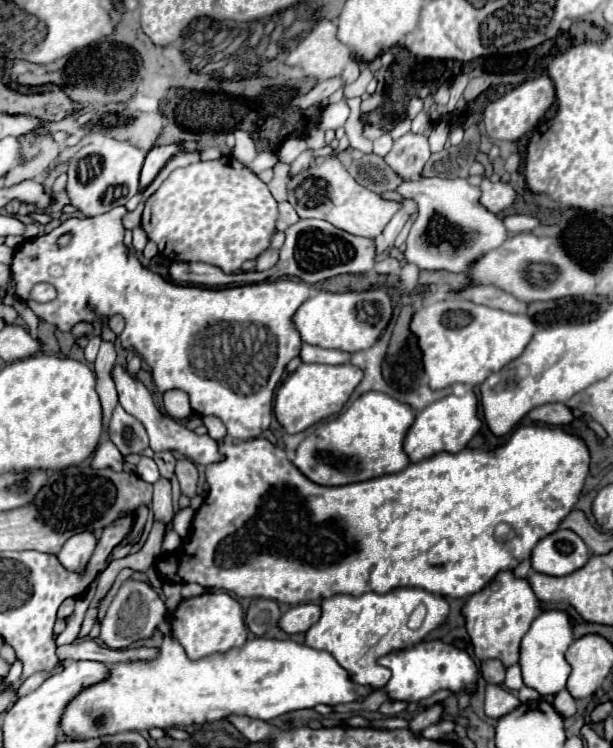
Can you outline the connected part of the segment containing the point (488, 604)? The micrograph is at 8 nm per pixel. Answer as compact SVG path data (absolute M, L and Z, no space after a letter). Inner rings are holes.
M511 572L497 574L497 578L485 590L473 594L463 608L467 620L467 634L471 638L475 656L481 662L497 658L505 666L517 664L521 638L525 636L533 618L537 618L539 612L541 612L541 602L537 602L527 580L515 578Z

